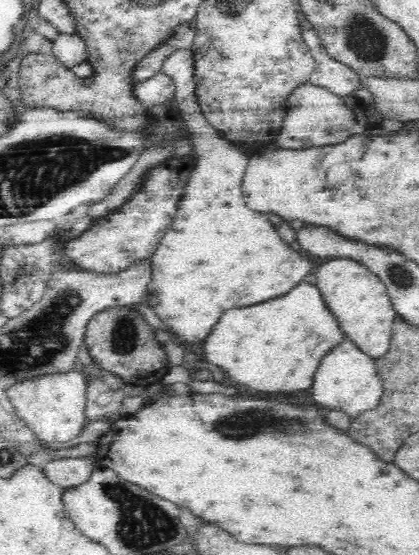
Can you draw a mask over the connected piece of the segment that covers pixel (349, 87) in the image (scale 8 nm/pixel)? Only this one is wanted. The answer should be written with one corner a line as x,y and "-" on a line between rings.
314,29
303,30
302,37
315,57
316,65
310,83
352,101
355,90
362,86
363,78
353,68
329,55

